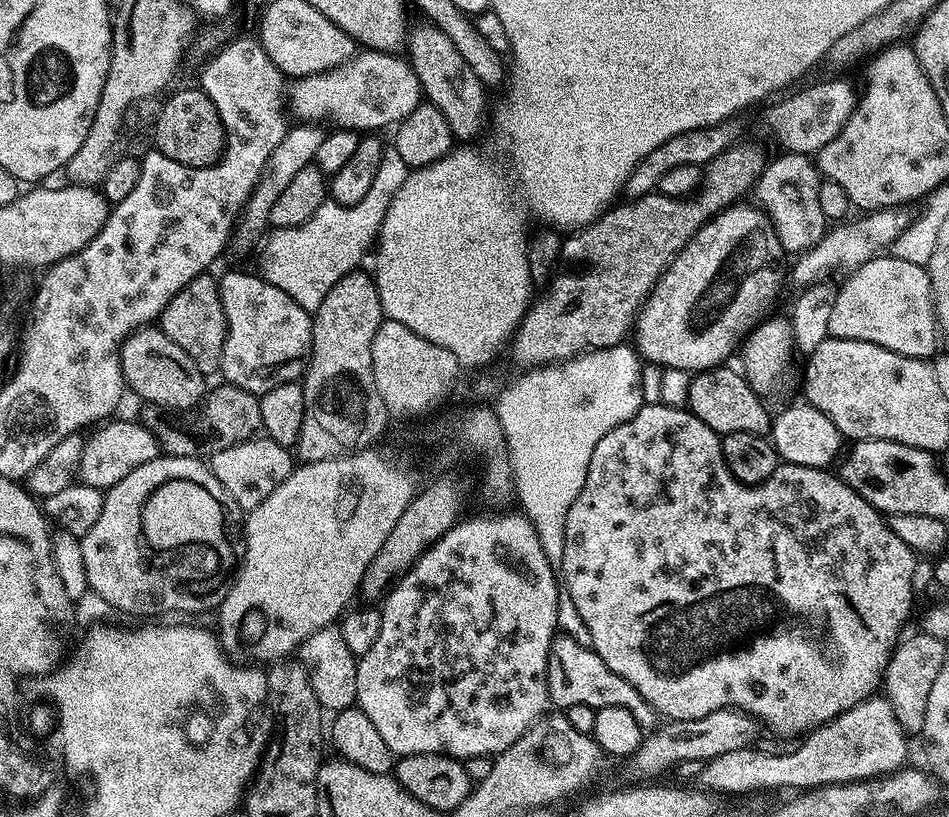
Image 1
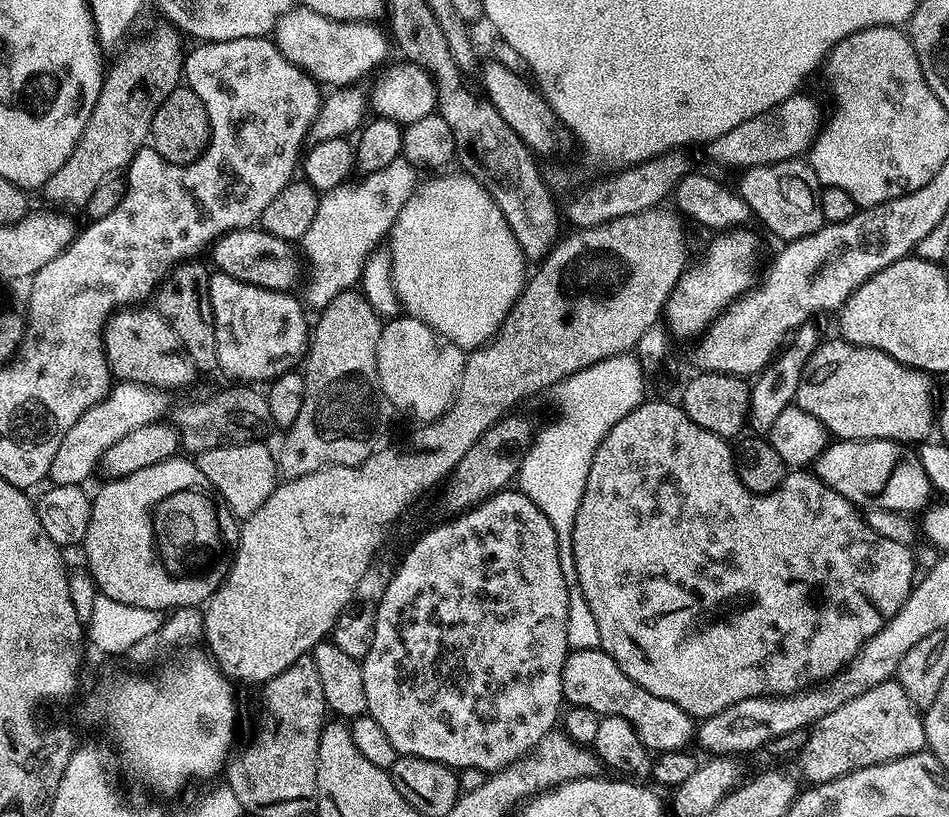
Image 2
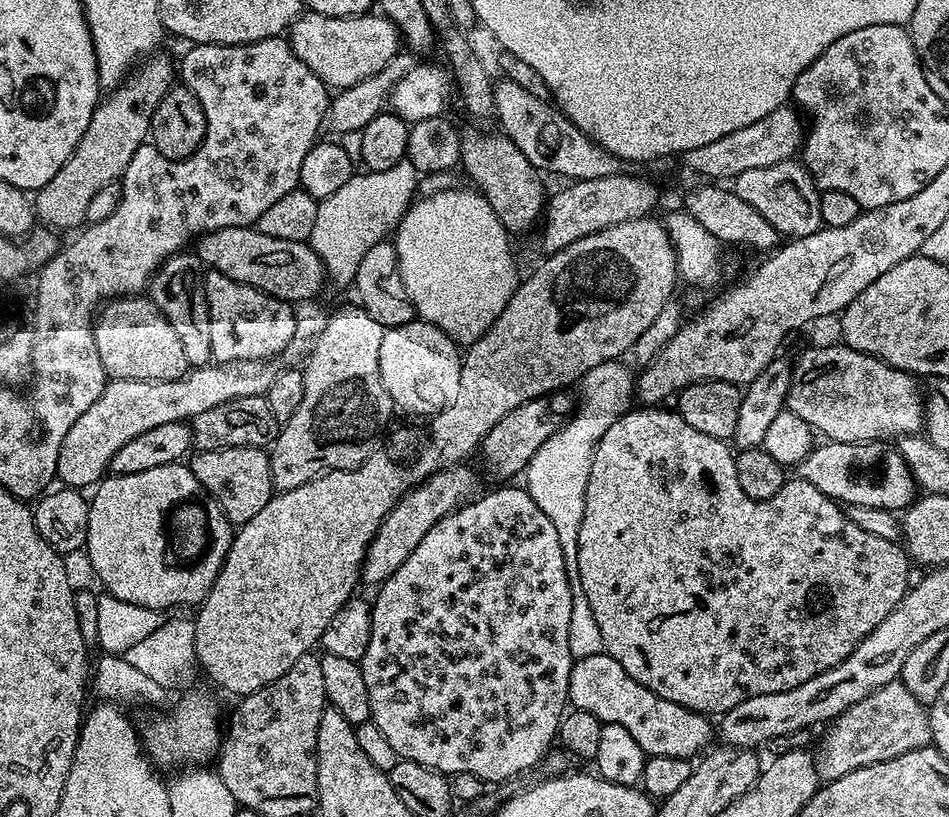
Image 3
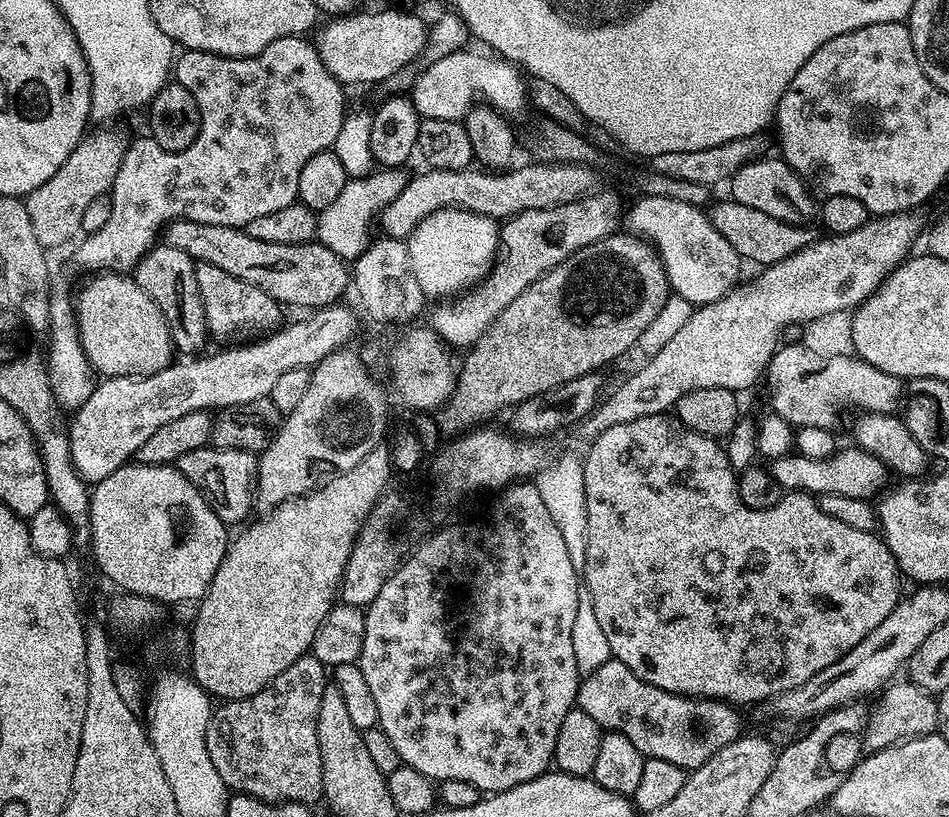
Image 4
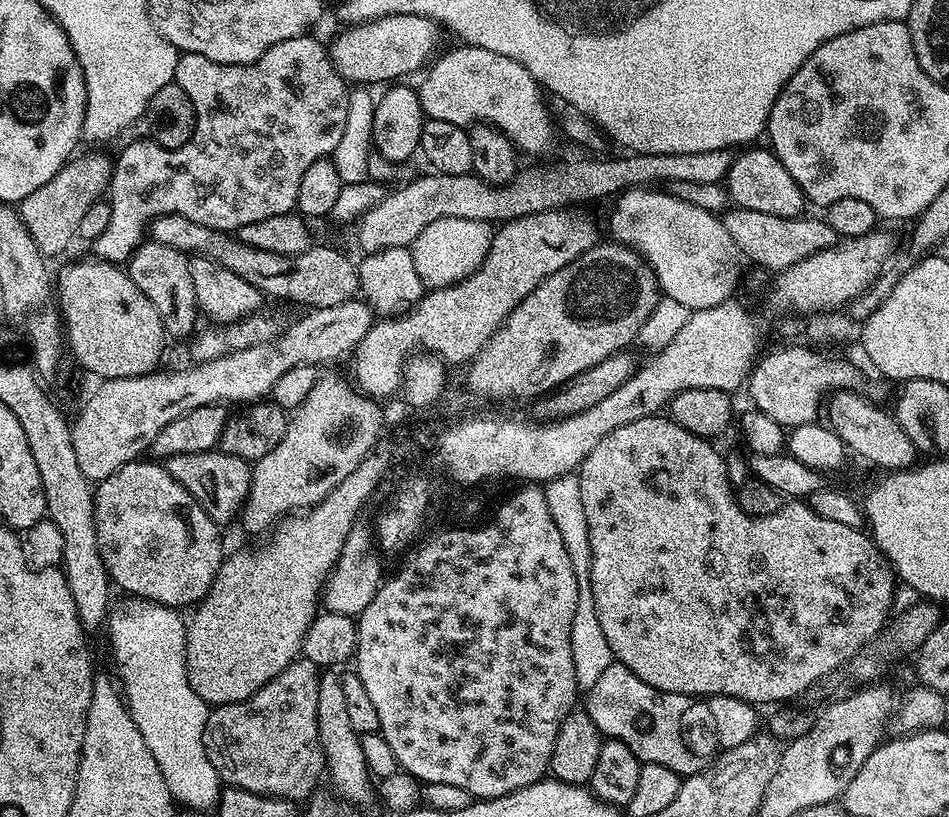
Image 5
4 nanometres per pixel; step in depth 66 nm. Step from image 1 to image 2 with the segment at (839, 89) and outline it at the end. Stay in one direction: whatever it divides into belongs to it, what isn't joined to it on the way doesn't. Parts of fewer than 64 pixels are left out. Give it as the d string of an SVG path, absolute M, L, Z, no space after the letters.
M804 95L786 98L781 104L775 104L770 110L742 122L742 126L734 126L734 130L726 130L726 134L709 140L706 145L709 158L728 168L747 170L754 166L777 164L783 160L803 157L811 149L822 127L819 106Z

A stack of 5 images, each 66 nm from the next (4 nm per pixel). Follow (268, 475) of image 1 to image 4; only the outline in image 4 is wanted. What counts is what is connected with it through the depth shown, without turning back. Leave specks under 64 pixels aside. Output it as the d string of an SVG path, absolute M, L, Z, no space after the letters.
M205 446L190 450L190 454L182 454L182 458L178 458L174 466L207 498L222 523L235 526L240 523L243 525L253 515L251 512L252 500L254 504L256 496L257 463L258 456L255 452Z

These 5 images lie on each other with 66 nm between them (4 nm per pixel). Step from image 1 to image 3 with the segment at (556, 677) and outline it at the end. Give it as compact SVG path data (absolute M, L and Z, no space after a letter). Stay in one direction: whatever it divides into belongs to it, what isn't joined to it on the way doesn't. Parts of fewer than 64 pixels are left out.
M603 650L573 663L568 683L568 704L572 708L586 710L586 714L594 714L601 724L626 726L634 742L638 742L648 756L692 758L695 752L703 753L709 747L708 739L714 736L713 721L711 724L705 713L678 706L654 694L654 690L634 682L634 678L622 670L620 663Z

